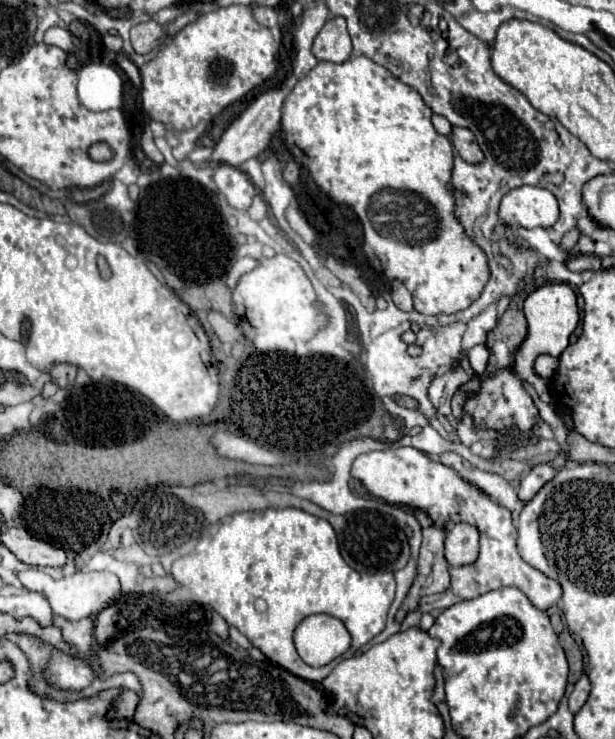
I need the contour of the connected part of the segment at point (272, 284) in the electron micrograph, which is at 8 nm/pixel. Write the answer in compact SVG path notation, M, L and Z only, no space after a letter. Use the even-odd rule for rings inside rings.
M284 254L262 258L256 270L240 276L232 290L232 300L236 306L244 306L244 334L260 352L293 354L298 342L310 340L324 324L324 316L316 308L316 294L310 280L304 276L298 262Z

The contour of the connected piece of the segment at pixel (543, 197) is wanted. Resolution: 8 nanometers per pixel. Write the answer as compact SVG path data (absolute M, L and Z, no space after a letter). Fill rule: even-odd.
M520 186L510 190L498 208L498 216L506 226L550 228L558 220L558 200L546 188Z

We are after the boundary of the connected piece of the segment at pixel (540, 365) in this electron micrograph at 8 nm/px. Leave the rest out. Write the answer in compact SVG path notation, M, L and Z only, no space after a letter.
M542 354L542 356L538 356L536 362L534 362L534 370L536 370L536 374L540 374L542 378L552 376L552 374L556 372L556 368L558 368L558 358L556 358L556 356L546 356L546 354Z

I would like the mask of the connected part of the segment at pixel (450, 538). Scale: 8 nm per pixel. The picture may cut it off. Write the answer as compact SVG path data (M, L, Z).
M458 522L448 528L446 534L446 560L450 566L472 564L478 556L478 528L466 522Z

